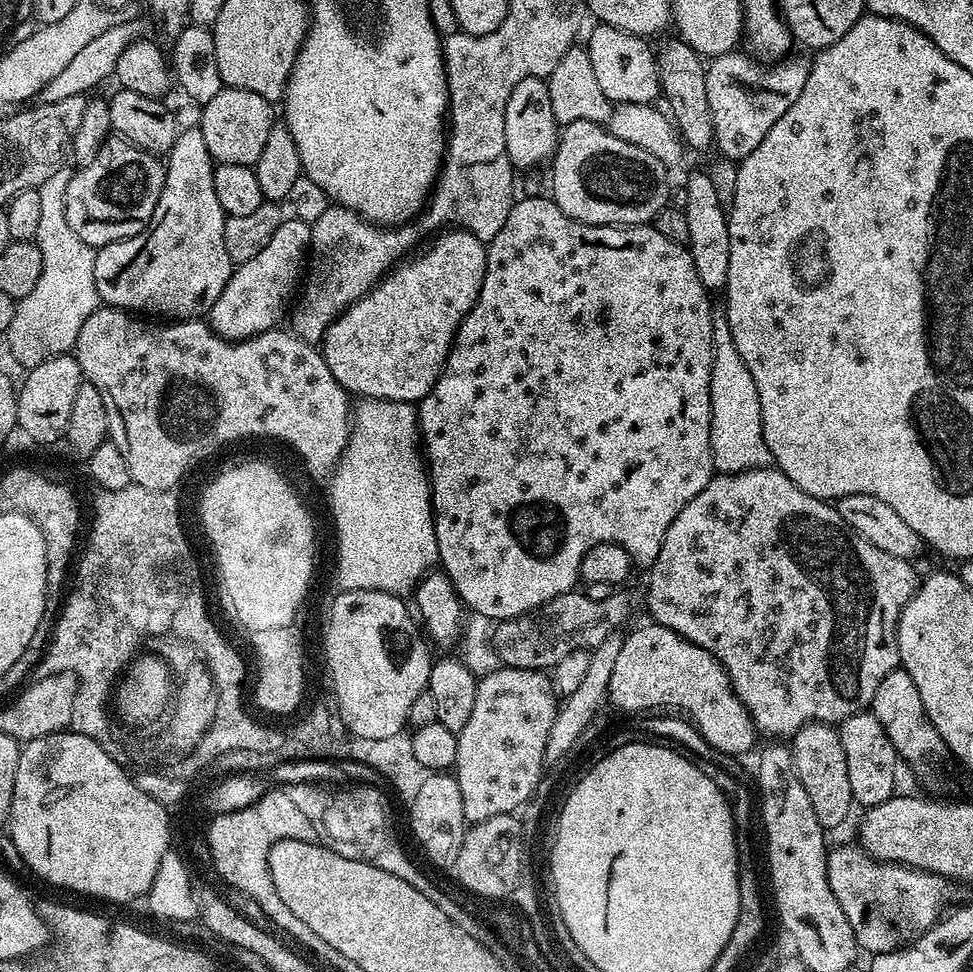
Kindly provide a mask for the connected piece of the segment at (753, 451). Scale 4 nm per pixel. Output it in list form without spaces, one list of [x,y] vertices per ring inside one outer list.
[[[722,310],[712,313],[712,369],[710,370],[710,446],[712,447],[712,467],[717,473],[745,472],[751,468],[766,468],[772,464],[772,455],[766,446],[766,438],[762,434],[762,402],[758,402],[758,386],[754,386],[754,378],[750,370],[746,370],[746,362],[742,362],[742,354],[738,354],[738,346],[734,346],[734,334],[730,334],[728,316]]]

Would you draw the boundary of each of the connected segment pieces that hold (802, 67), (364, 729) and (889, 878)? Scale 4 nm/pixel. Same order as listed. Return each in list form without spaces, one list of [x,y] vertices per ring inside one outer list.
[[[733,50],[721,56],[711,57],[707,61],[704,73],[706,74],[706,99],[710,102],[710,118],[714,122],[714,148],[720,151],[721,157],[727,158],[732,162],[739,162],[744,157],[749,156],[770,134],[770,126],[790,110],[794,98],[802,94],[802,86],[806,86],[808,77],[809,61],[803,60],[797,54],[789,55],[787,58],[775,62],[761,62],[753,58],[747,51]]]
[[[340,590],[337,593],[337,596],[332,600],[332,609],[328,612],[328,625],[324,628],[324,658],[322,654],[323,663],[324,660],[328,663],[328,672],[332,675],[330,687],[331,695],[334,697],[335,711],[339,713],[345,729],[356,738],[380,739],[403,733],[408,724],[410,706],[414,706],[414,698],[418,698],[418,694],[425,692],[428,686],[430,670],[434,663],[434,656],[428,653],[429,641],[426,639],[421,625],[417,623],[414,616],[414,621],[412,621],[412,616],[408,613],[407,606],[403,604],[405,601],[401,597],[390,594],[389,592],[383,592],[382,590]]]
[[[840,844],[827,853],[829,888],[864,952],[896,952],[929,932],[945,915],[953,885],[943,876],[874,860],[863,848],[852,844]]]

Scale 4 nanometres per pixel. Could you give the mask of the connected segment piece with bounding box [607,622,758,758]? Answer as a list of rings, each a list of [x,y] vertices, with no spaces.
[[[647,622],[641,628],[633,630],[629,636],[622,639],[622,650],[618,650],[618,659],[614,661],[614,670],[610,673],[607,703],[621,708],[624,712],[644,714],[649,710],[678,710],[695,725],[702,738],[706,740],[716,754],[740,758],[743,752],[748,752],[758,741],[758,733],[754,722],[748,716],[746,706],[734,694],[730,678],[726,670],[702,646],[682,638],[674,630],[655,622]]]

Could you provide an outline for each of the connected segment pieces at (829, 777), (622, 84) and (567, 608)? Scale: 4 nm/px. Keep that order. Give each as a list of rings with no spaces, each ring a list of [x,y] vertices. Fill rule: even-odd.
[[[804,724],[790,738],[794,770],[814,806],[818,822],[825,830],[836,828],[854,808],[850,790],[850,774],[846,770],[846,750],[842,750],[839,731],[830,724]]]
[[[597,23],[595,25],[596,29],[593,30],[592,33],[588,36],[588,41],[586,41],[586,47],[588,49],[588,53],[590,54],[590,66],[594,66],[594,78],[598,78],[598,86],[602,89],[602,94],[607,100],[612,101],[613,105],[617,104],[650,104],[655,101],[657,97],[661,95],[660,90],[660,82],[656,79],[656,54],[651,44],[645,37],[643,36],[635,36],[634,34],[630,34],[626,30],[618,30],[614,26],[610,26],[609,24],[601,24]]]
[[[570,590],[558,598],[548,600],[535,612],[527,612],[496,624],[496,633],[492,641],[500,655],[501,665],[510,668],[534,668],[551,670],[570,650],[572,639],[579,632],[592,628],[600,619],[620,624],[632,612],[632,596],[624,590],[613,591],[605,601],[591,601],[583,591]]]

